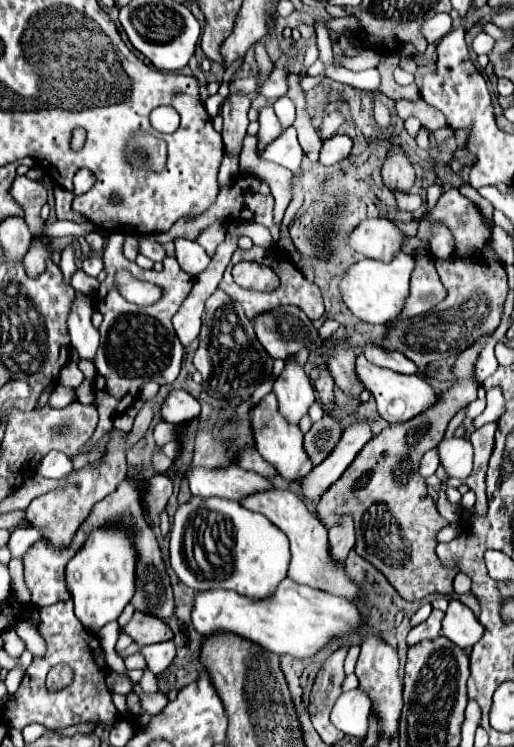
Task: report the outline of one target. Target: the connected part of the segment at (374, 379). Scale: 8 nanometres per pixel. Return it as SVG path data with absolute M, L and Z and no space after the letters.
M363 355L357 357L355 375L363 383L363 387L369 389L375 395L375 401L379 405L379 415L385 421L391 421L391 423L401 423L401 421L413 419L423 409L427 409L429 405L433 405L437 401L437 397L439 397L439 393L433 391L433 387L423 377L417 377L417 375L401 375L401 373L395 373L395 371L389 371L389 369L383 369L383 367L377 367L377 365L369 363Z

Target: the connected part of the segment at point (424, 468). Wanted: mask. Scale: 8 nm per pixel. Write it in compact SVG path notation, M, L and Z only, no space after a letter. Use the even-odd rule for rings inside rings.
M431 449L431 451L427 451L427 453L423 455L423 459L421 459L419 475L421 475L423 479L427 479L427 477L431 477L431 475L437 471L437 467L439 467L439 455L437 455L435 449Z

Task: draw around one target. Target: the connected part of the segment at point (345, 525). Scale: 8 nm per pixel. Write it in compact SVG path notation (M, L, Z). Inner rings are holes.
M345 515L341 519L341 525L329 529L329 553L335 563L343 565L349 551L355 545L355 531L353 531L353 519Z

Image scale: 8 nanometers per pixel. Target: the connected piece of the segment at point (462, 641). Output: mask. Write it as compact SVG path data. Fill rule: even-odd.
M449 599L449 607L443 617L443 627L441 635L453 641L457 647L473 647L481 635L483 635L483 625L477 621L473 611L463 605L457 599Z

